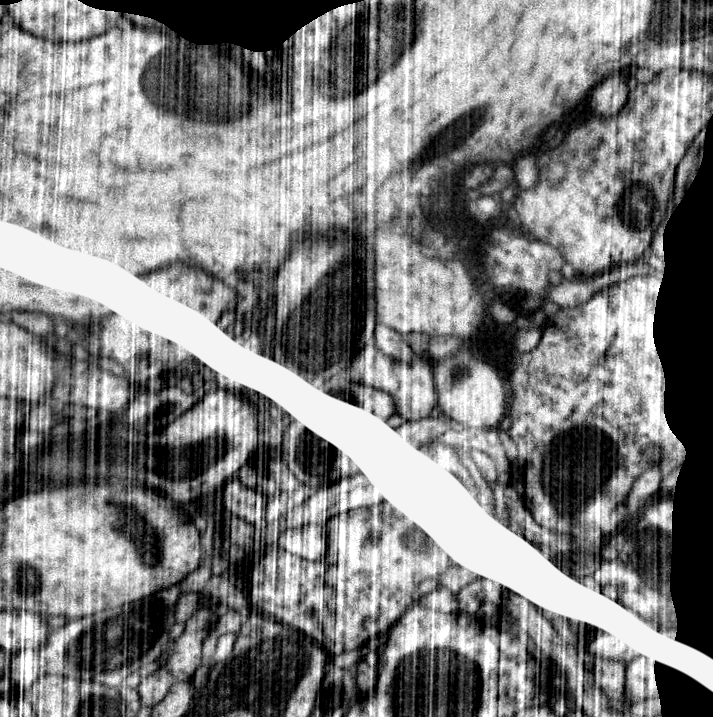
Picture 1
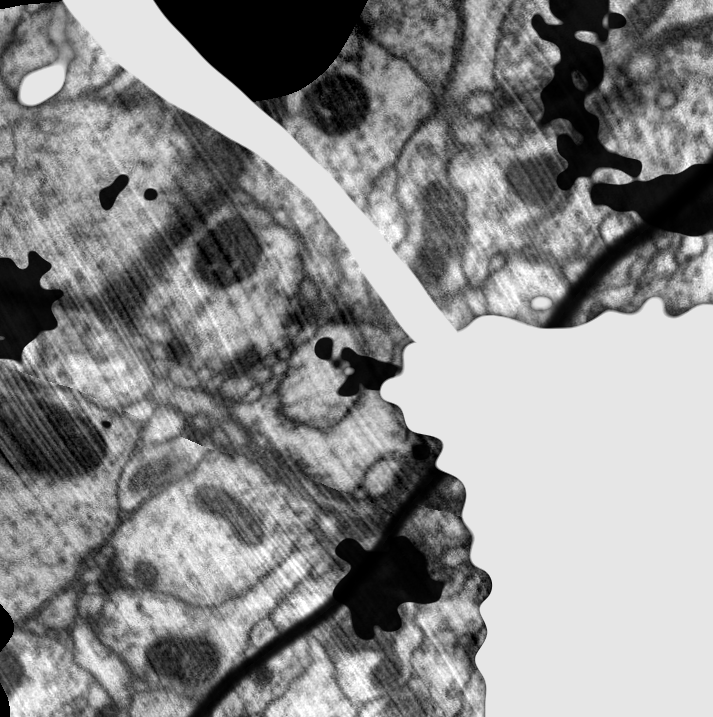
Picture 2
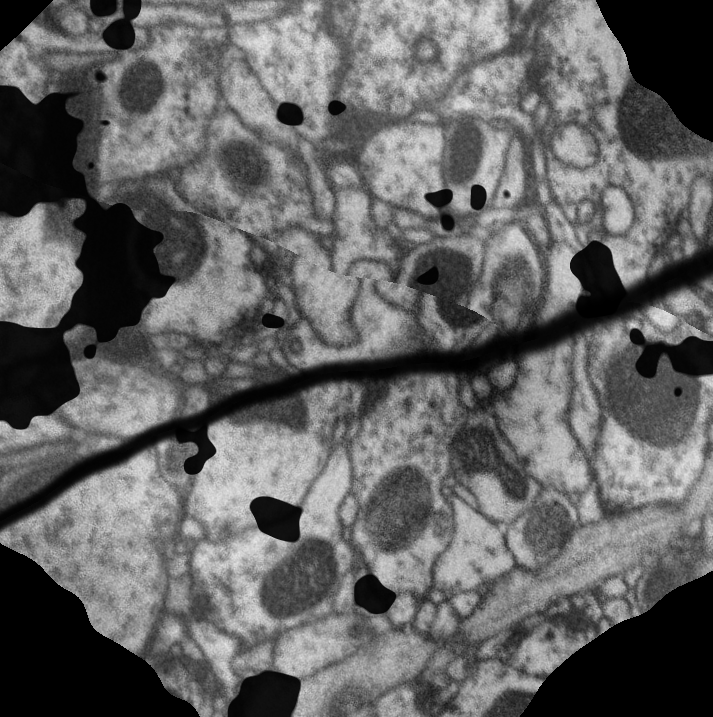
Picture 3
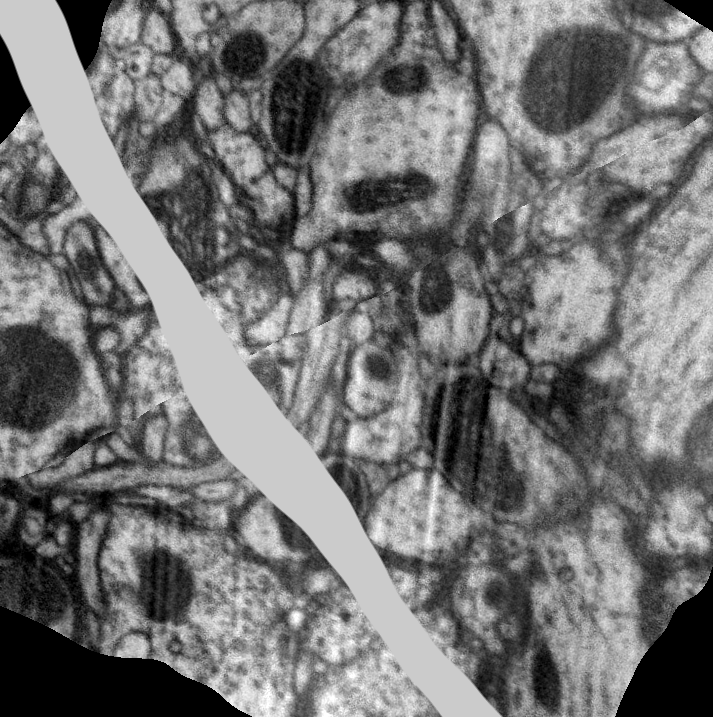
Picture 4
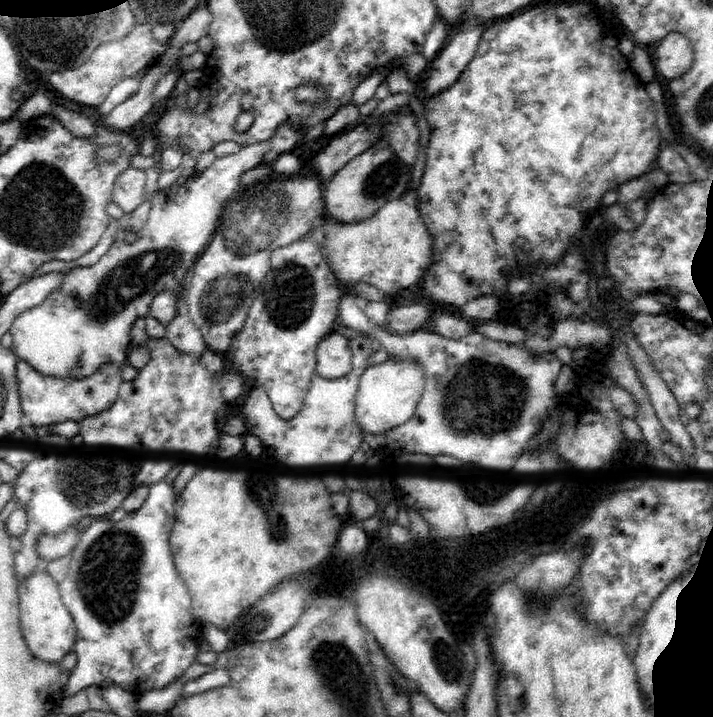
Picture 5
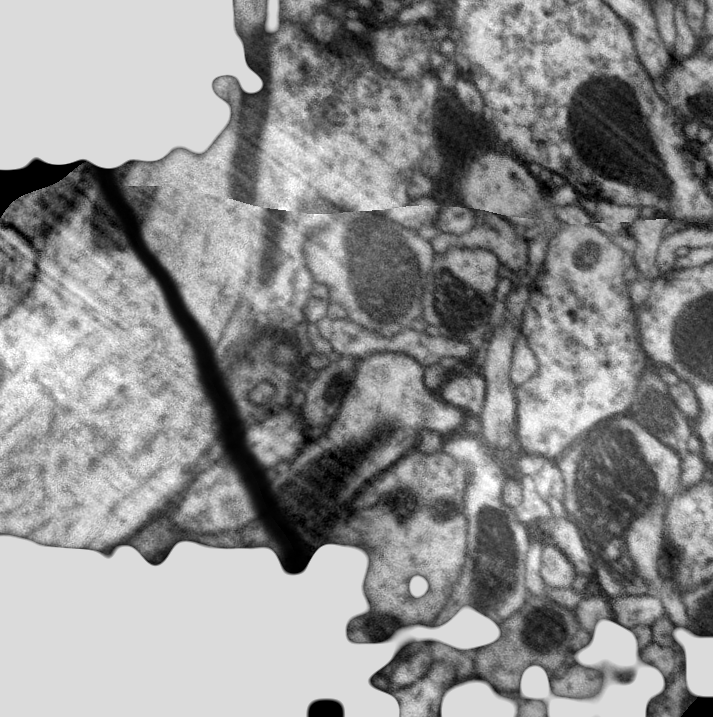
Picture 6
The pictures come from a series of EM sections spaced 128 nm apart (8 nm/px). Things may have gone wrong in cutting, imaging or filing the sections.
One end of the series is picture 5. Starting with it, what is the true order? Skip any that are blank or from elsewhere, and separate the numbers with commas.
5, 3, 2, 4, 1, 6

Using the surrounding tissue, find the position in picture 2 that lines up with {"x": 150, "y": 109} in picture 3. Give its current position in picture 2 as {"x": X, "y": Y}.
{"x": 334, "y": 129}

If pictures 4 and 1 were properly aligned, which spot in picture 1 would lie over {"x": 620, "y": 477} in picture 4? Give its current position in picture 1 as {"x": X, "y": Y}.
{"x": 275, "y": 153}

